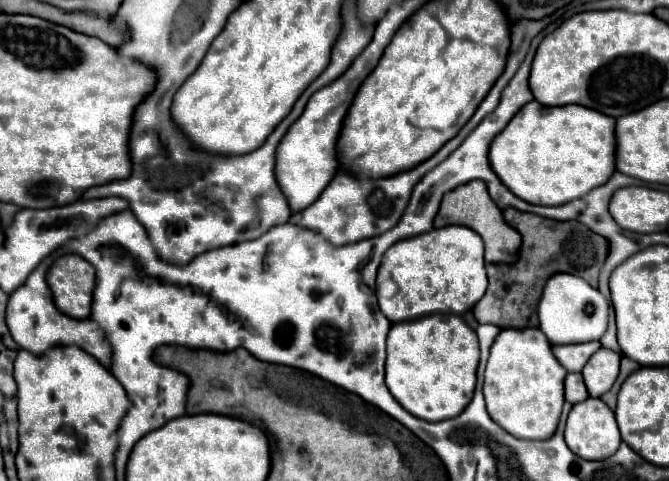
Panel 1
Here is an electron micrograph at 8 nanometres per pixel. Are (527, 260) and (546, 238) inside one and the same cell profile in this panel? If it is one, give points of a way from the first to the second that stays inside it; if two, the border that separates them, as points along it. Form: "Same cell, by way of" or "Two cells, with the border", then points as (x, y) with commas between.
Same cell, by way of (540, 252)

